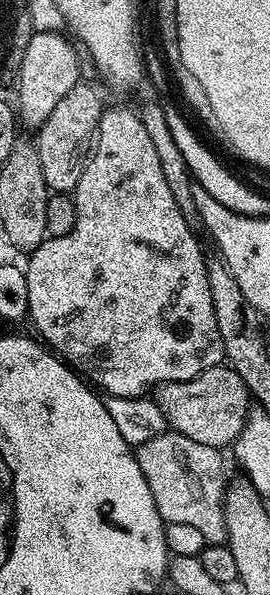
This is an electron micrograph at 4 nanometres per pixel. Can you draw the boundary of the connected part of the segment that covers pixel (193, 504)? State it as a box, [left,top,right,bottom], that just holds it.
[135,430,227,544]

